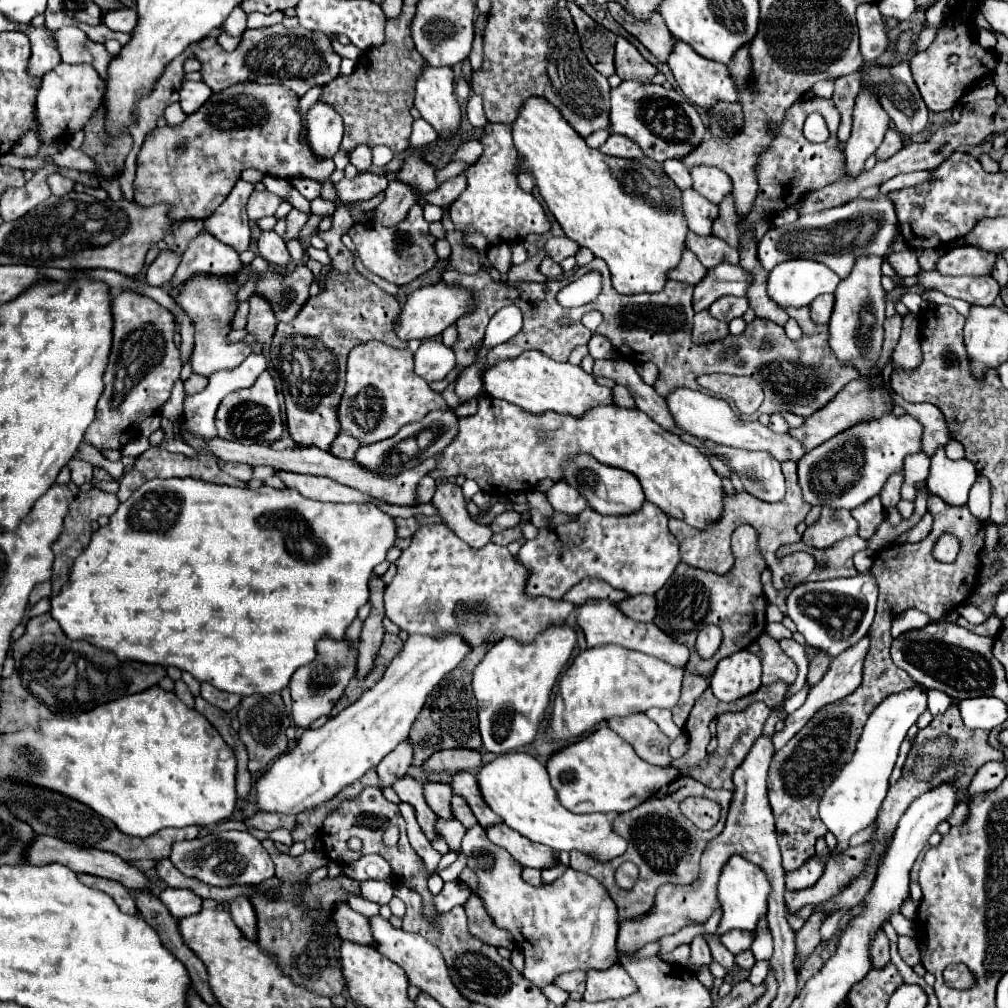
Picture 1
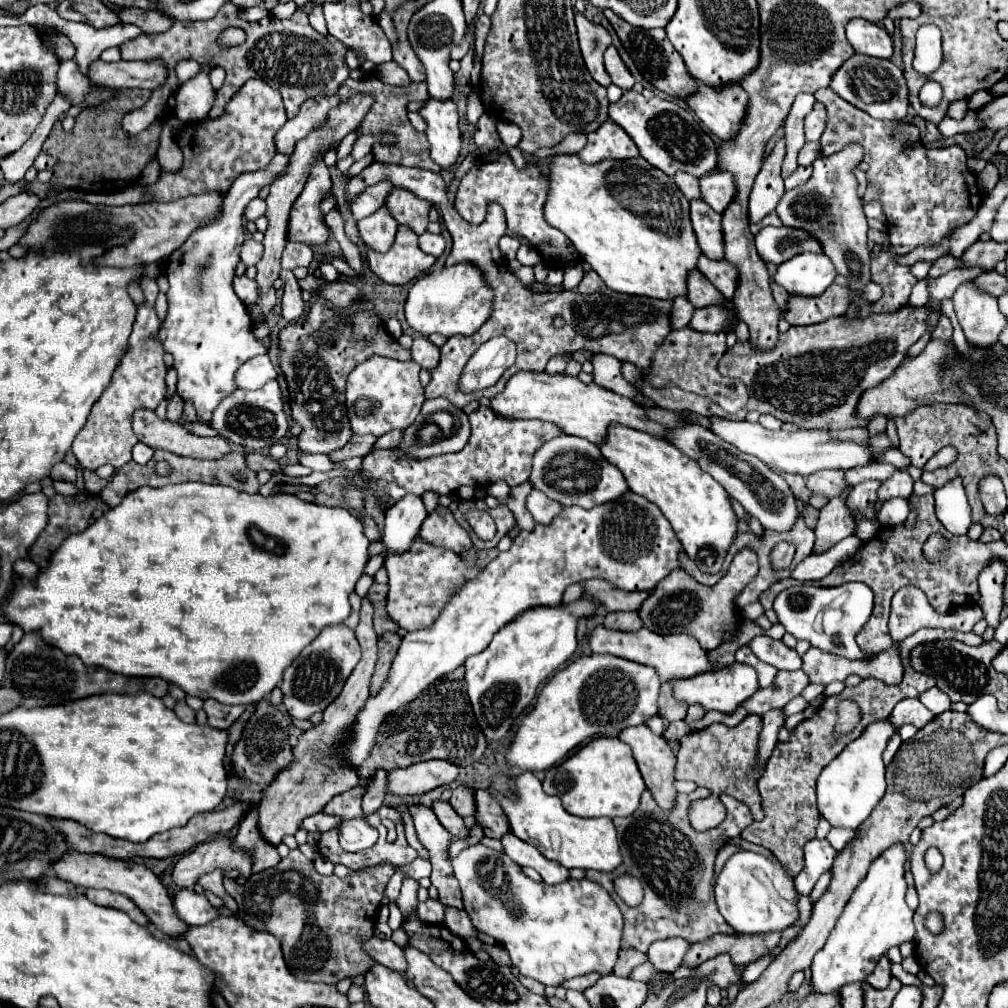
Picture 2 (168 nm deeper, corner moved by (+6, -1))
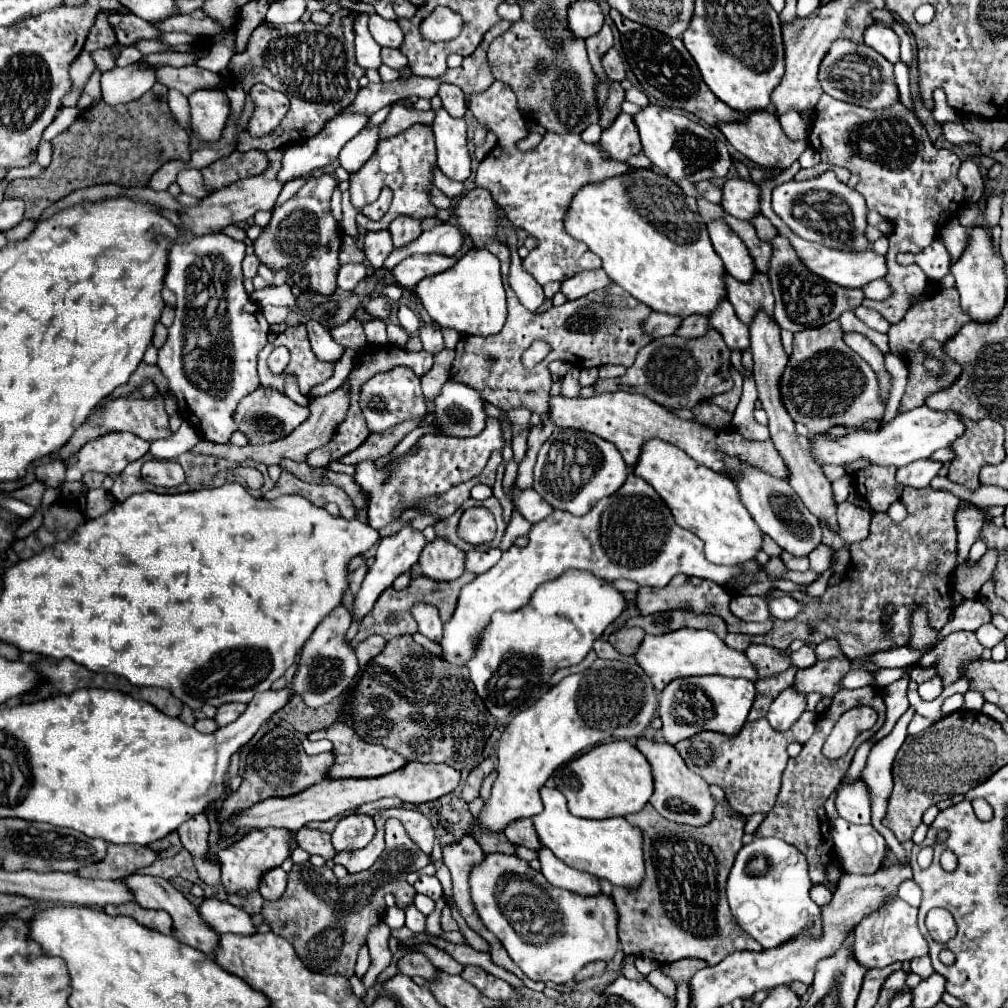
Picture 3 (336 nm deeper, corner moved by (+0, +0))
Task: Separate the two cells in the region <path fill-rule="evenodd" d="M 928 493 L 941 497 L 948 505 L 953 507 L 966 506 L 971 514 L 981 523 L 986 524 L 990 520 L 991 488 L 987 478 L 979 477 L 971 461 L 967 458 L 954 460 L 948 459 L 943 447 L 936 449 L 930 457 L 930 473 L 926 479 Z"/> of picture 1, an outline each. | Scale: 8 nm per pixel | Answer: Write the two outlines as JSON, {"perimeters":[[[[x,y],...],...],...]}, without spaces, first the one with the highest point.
{"perimeters":[[[[939,447],[930,457],[926,489],[948,505],[963,507],[967,506],[971,487],[979,478],[971,461],[967,458],[952,461],[946,457],[944,448]]],[[[981,477],[971,487],[967,506],[971,514],[981,523],[990,520],[991,488],[987,478]]]]}

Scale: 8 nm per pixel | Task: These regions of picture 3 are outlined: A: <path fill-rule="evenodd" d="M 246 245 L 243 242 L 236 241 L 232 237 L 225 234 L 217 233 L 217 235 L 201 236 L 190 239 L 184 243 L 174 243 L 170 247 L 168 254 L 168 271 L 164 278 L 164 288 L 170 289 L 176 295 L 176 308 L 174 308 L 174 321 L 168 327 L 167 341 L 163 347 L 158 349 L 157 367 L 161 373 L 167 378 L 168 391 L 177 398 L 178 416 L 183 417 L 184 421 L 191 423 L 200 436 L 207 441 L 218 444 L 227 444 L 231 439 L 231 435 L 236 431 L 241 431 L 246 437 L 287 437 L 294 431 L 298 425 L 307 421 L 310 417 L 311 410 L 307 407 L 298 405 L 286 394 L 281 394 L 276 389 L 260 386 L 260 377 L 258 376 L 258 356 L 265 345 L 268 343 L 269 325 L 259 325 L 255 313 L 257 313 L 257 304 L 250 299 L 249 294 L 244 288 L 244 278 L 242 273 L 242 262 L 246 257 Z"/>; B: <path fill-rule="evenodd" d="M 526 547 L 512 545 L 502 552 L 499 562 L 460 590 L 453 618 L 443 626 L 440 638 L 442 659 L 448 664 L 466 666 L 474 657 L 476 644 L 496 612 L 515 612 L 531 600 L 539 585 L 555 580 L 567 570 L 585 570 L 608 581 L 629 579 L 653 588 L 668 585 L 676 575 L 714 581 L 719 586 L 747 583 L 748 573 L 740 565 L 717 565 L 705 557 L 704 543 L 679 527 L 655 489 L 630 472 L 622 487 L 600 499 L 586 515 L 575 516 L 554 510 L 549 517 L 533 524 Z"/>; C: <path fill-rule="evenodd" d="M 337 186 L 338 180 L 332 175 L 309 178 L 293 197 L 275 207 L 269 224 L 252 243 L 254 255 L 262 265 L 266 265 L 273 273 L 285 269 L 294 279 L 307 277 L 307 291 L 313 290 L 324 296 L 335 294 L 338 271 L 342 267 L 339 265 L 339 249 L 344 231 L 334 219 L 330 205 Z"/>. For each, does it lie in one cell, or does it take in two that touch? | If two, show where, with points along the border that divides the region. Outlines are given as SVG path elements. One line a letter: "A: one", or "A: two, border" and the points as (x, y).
A: two, border (260, 386), (249, 392), (238, 403), (233, 415), (233, 420), (238, 430)
B: one
C: one

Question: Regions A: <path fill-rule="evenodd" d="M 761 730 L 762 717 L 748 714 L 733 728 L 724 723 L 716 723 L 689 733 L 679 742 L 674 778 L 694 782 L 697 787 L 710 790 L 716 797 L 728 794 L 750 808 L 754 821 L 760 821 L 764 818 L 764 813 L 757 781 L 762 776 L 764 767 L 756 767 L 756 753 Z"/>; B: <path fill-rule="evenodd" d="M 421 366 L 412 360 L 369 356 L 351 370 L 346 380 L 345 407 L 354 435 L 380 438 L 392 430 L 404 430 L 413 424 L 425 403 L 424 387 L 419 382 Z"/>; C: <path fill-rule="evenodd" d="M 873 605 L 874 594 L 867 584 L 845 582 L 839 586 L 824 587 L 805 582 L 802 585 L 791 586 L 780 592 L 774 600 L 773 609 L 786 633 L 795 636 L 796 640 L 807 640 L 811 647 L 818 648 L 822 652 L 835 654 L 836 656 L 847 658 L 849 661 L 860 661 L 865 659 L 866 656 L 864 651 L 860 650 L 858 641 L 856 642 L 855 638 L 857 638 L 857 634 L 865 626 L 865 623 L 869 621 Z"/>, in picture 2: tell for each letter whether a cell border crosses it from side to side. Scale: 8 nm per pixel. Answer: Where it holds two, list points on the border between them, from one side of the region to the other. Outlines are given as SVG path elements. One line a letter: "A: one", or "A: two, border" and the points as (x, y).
A: one
B: one
C: one

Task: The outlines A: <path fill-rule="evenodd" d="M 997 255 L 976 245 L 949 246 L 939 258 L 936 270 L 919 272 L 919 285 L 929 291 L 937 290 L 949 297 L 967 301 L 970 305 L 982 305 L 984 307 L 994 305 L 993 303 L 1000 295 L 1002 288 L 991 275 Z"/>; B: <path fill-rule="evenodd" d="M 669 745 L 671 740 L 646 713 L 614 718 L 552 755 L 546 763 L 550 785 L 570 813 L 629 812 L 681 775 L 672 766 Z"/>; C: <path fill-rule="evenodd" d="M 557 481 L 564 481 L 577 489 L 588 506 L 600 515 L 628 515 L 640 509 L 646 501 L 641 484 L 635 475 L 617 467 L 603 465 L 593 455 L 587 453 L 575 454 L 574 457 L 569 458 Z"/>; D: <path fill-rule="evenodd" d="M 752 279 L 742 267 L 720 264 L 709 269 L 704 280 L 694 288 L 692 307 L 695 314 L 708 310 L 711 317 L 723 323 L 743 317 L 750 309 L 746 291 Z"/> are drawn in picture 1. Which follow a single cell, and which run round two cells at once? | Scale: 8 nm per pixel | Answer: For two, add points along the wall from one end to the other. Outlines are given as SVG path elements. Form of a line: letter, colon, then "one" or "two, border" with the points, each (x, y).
A: two, border (936, 270), (942, 274), (951, 275), (990, 275)
B: two, border (605, 725), (626, 740), (633, 750), (648, 764), (655, 764), (660, 767), (671, 766)
C: one
D: two, border (745, 297), (724, 294), (708, 309)

